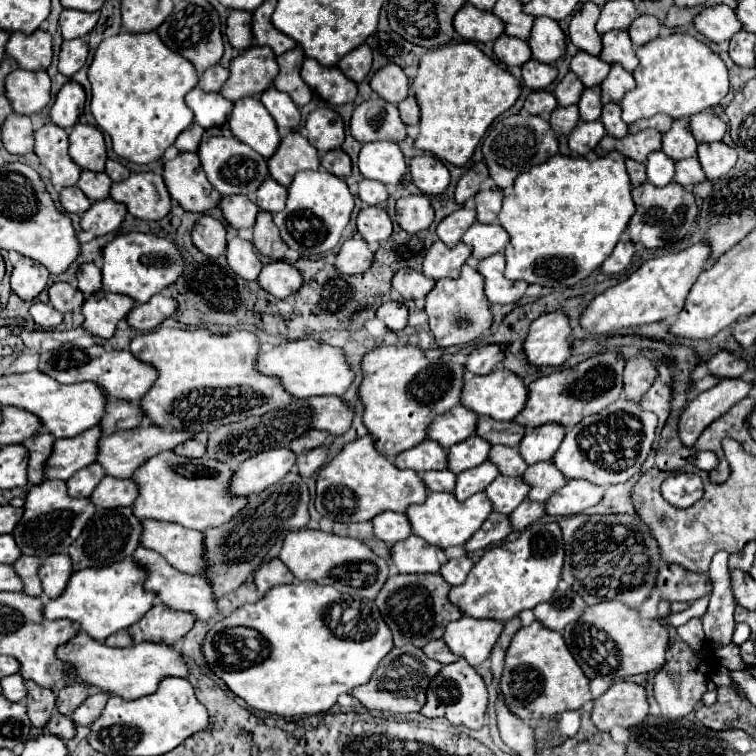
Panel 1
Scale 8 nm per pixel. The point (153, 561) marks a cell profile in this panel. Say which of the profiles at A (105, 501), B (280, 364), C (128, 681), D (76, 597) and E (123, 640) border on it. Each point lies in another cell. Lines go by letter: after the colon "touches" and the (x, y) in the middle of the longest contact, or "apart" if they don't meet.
A: apart
B: apart
C: apart
D: touches (145, 578)
E: apart

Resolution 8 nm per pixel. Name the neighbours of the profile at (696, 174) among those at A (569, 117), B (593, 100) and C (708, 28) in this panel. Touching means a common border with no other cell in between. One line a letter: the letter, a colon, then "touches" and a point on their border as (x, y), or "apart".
A: apart
B: apart
C: apart

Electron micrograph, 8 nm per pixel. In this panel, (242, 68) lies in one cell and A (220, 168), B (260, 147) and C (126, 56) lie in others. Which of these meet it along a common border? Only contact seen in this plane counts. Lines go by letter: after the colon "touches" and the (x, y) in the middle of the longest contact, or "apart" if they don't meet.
A: apart
B: touches (245, 97)
C: apart

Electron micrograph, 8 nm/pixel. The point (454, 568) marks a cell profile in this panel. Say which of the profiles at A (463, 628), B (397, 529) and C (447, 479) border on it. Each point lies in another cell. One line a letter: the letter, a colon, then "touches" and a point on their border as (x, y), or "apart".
A: apart
B: apart
C: apart

